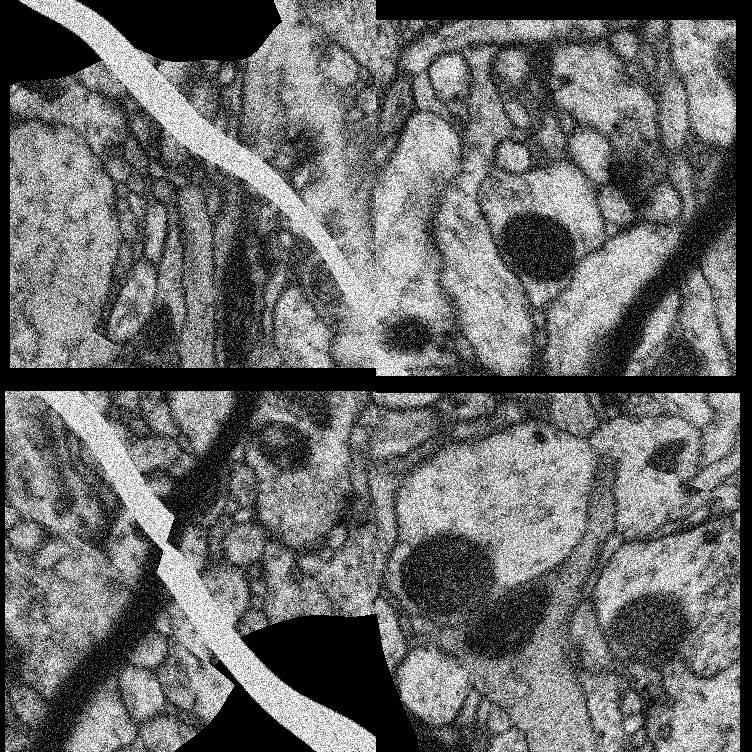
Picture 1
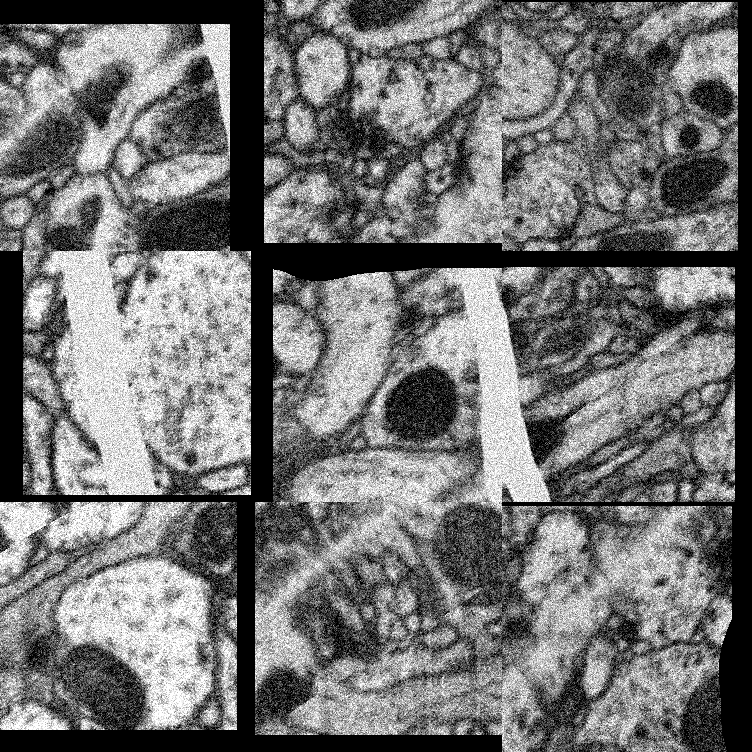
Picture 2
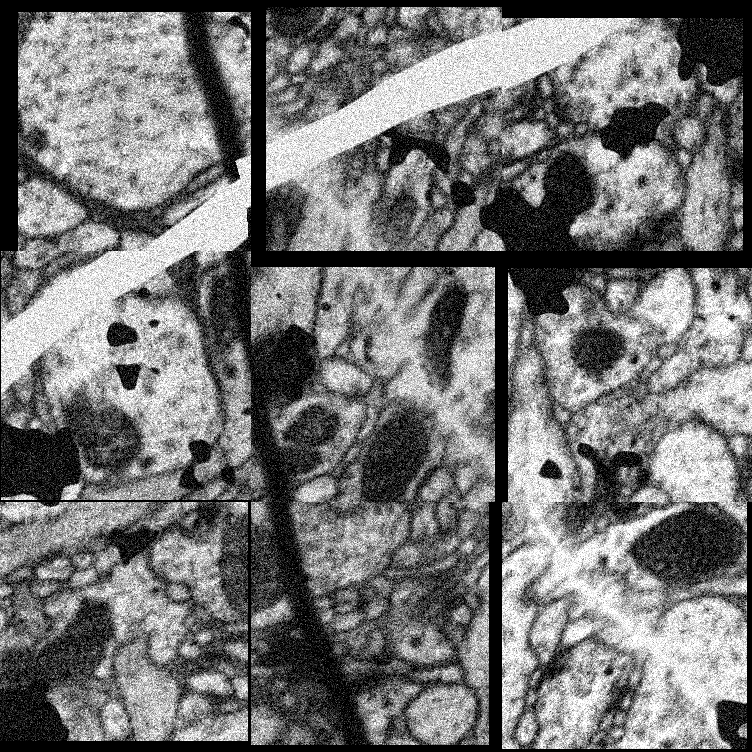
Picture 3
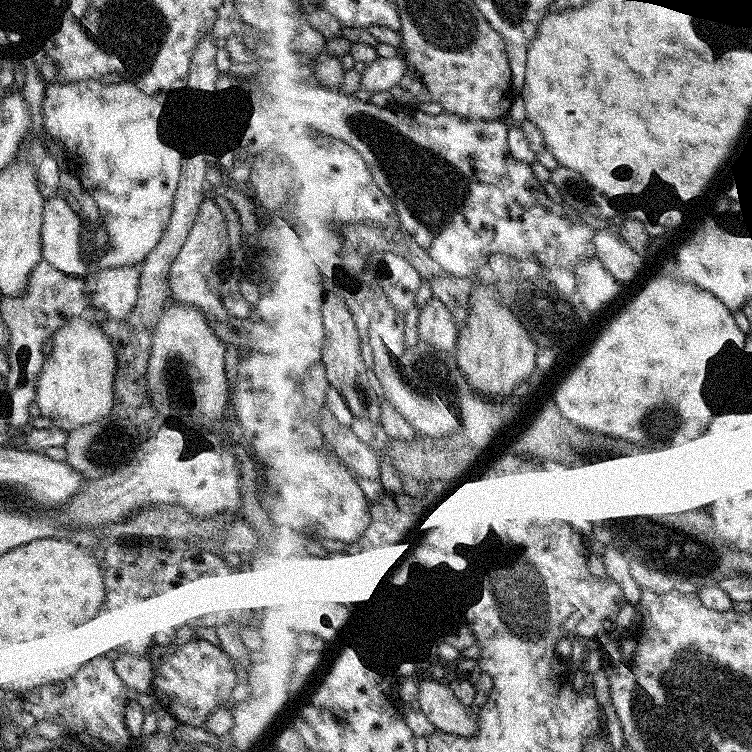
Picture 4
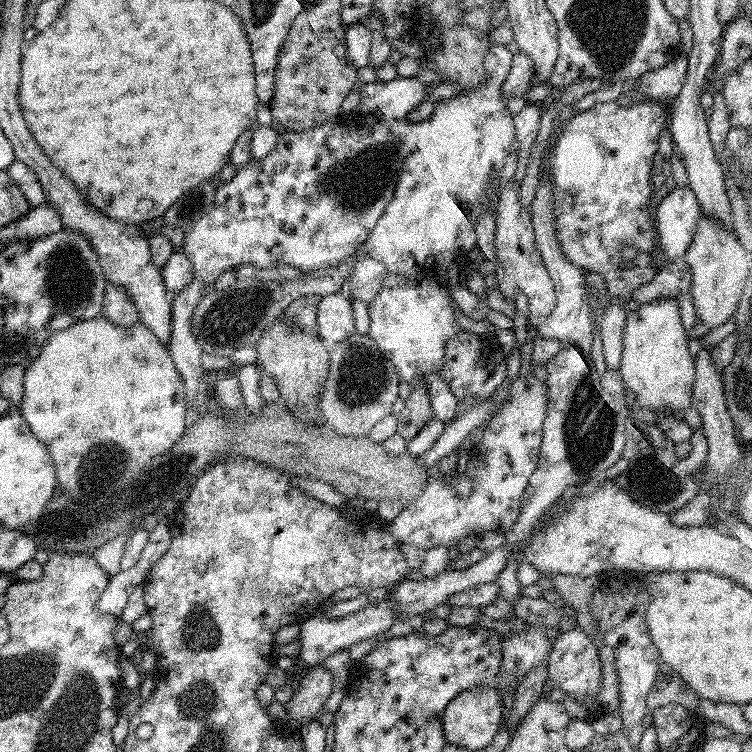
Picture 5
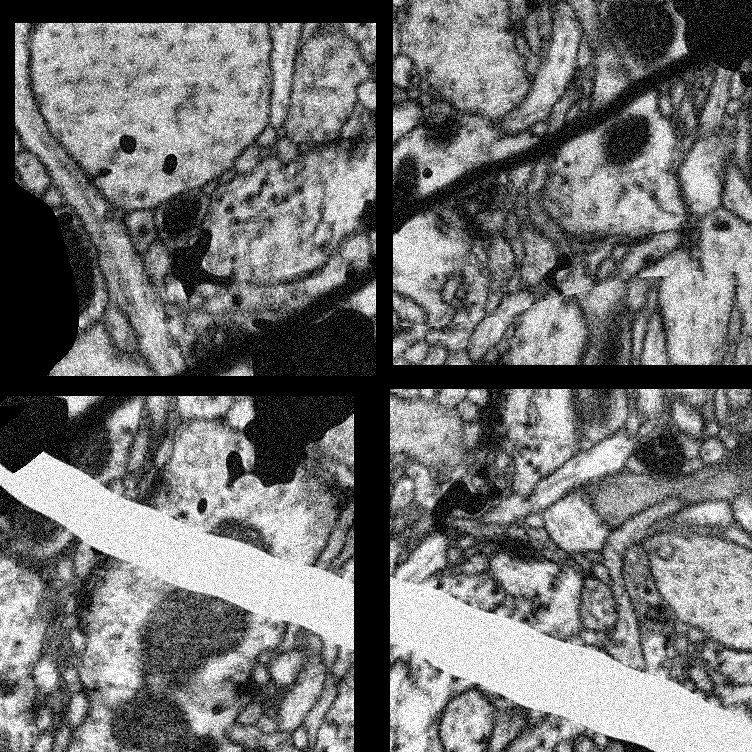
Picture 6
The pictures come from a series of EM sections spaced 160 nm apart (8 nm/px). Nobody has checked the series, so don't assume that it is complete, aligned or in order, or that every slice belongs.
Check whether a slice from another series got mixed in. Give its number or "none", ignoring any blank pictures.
none

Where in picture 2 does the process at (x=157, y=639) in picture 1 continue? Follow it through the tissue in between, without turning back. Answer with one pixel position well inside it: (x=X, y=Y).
(x=301, y=128)

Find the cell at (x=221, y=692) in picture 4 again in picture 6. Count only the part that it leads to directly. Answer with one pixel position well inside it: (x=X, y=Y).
(x=599, y=605)

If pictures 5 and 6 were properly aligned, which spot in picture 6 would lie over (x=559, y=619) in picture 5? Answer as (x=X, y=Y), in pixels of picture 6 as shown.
(x=578, y=572)

